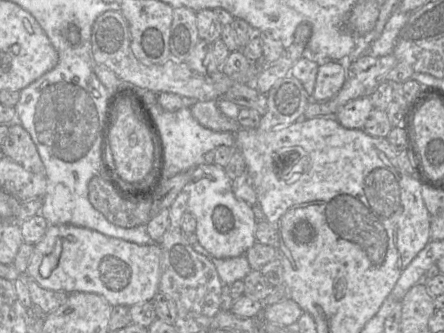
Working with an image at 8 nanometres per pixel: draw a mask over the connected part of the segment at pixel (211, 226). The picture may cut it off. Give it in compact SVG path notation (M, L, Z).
M201 163L191 170L187 186L187 212L196 219L197 240L215 258L224 259L245 255L256 242L256 218L252 207L235 197L232 180L224 168Z

